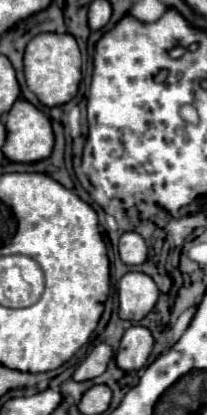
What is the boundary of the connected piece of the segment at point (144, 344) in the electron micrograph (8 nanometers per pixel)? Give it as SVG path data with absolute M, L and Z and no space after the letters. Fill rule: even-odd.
M129 327L121 339L121 347L115 355L117 365L123 371L137 371L147 363L153 349L153 337L145 327Z

